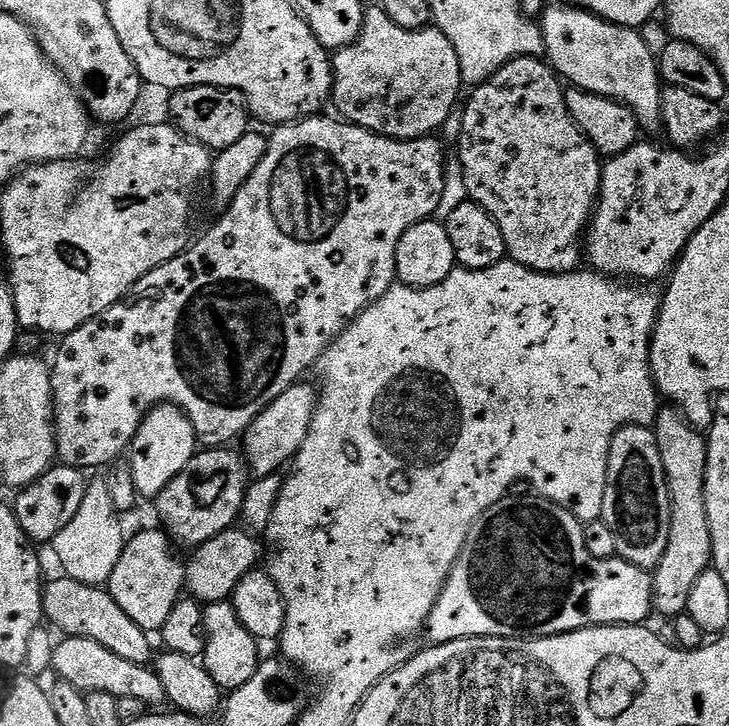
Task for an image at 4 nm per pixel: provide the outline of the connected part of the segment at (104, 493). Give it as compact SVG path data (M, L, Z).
M89 483L86 498L82 498L82 507L78 514L52 539L51 551L56 551L56 560L65 577L83 584L107 585L110 574L114 574L114 566L118 566L118 558L122 558L122 550L126 543L126 531L120 525L114 502L110 502L110 490L103 483Z

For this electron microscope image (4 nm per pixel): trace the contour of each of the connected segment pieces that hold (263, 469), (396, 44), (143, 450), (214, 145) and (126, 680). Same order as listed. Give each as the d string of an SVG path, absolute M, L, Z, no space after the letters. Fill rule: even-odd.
M304 383L291 384L282 395L274 398L274 402L270 402L270 406L266 406L266 410L262 410L262 414L258 414L258 418L254 418L251 426L244 431L242 455L253 477L275 476L281 471L279 468L287 469L302 448L302 442L306 442L310 422L316 413L318 392L313 385L311 388Z
M369 7L364 14L364 24L360 27L358 38L350 46L339 49L331 57L332 61L332 94L331 103L341 117L349 124L370 130L379 136L391 140L417 140L423 136L439 133L450 110L458 106L456 100L462 91L458 54L450 46L450 38L442 34L435 26L418 30L402 30L390 22L383 7Z
M159 404L152 408L148 416L138 426L138 434L134 434L130 449L130 463L134 474L134 486L141 497L155 498L186 470L189 462L198 451L196 431L190 418L176 404Z
M209 84L181 88L171 93L168 108L172 111L171 123L183 136L199 140L209 150L223 150L234 146L250 130L248 99L237 88L215 88Z
M69 636L61 639L56 646L51 671L53 673L57 672L55 675L59 679L65 680L71 688L77 688L79 692L85 694L90 692L105 692L106 694L114 694L117 698L138 698L141 702L146 702L150 706L163 705L166 700L162 688L162 678L158 678L155 670L142 664L126 662L126 658L118 658L118 654L114 654L114 650L106 650L106 646L102 646L90 638Z

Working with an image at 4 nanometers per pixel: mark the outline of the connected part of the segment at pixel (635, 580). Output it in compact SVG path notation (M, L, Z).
M509 494L505 496L503 500L500 500L494 506L490 506L490 510L486 510L472 524L470 534L462 546L460 556L452 568L452 573L448 576L448 580L436 600L434 610L428 615L426 636L429 636L429 641L432 644L445 644L446 642L454 642L471 636L511 636L513 638L557 636L567 632L577 632L583 628L601 628L607 624L635 624L640 626L647 621L644 619L648 615L653 615L654 593L652 591L652 576L645 569L639 568L639 566L630 563L628 560L619 558L611 560L594 558L594 554L590 554L590 550L586 550L584 525L581 524L578 518L574 518L574 514L570 514L565 508L558 506L554 502L545 500L539 494L531 494L532 496L516 495Z

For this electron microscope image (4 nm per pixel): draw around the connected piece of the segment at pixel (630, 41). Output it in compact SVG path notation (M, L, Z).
M571 6L545 8L538 23L544 36L544 56L561 81L625 104L635 114L641 129L661 127L662 81L658 60L646 50L646 42L642 42L637 29L611 24L592 12Z

